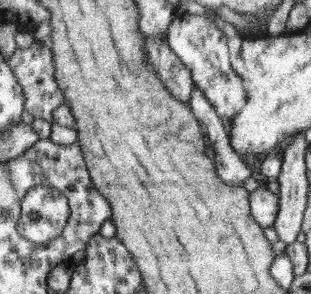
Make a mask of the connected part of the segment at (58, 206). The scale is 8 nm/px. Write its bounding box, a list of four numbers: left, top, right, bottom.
[18,185,71,246]

